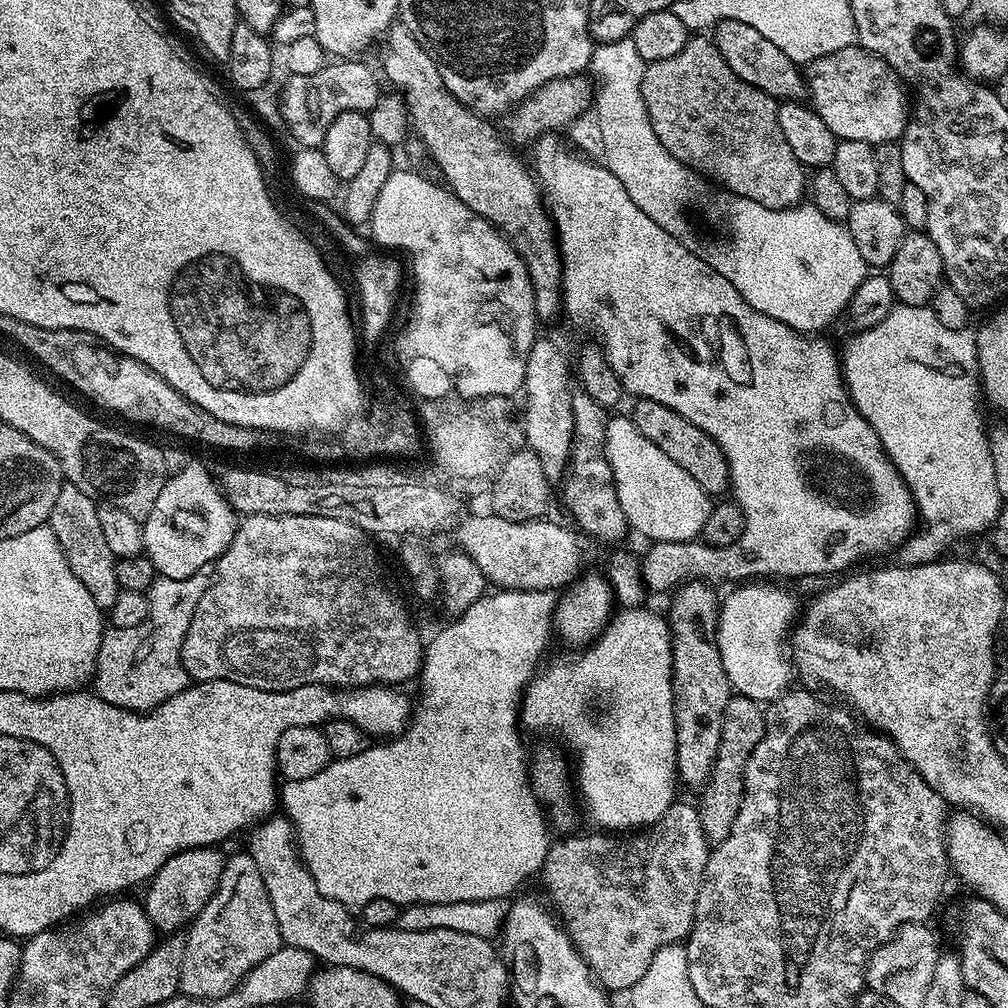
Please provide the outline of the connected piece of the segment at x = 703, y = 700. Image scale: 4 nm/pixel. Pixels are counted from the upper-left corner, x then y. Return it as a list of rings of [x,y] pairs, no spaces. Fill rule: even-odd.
[[[690,580],[671,593],[672,605],[666,611],[668,627],[672,630],[672,689],[676,692],[676,775],[679,783],[688,788],[703,789],[708,783],[718,754],[722,722],[726,706],[732,701],[734,689],[722,666],[722,654],[716,644],[716,631],[720,628],[721,597],[711,583]]]

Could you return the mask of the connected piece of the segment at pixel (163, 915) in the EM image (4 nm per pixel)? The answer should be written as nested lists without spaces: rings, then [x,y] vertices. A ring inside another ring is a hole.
[[[216,846],[207,848],[183,848],[160,867],[151,880],[147,881],[148,893],[142,897],[144,912],[150,918],[152,927],[160,934],[172,934],[183,929],[196,919],[206,902],[216,893],[218,882],[226,871],[226,856]]]

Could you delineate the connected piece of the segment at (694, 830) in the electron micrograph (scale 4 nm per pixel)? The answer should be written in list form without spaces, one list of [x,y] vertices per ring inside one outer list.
[[[674,802],[671,804],[666,810],[666,814],[662,814],[660,821],[651,825],[650,830],[645,831],[643,834],[624,834],[619,838],[613,838],[608,834],[596,834],[600,836],[568,836],[565,840],[558,841],[556,845],[553,843],[544,853],[542,877],[544,876],[544,884],[548,887],[549,894],[552,895],[553,901],[551,900],[551,903],[558,913],[559,919],[567,929],[568,937],[574,942],[574,946],[582,954],[585,962],[588,963],[588,969],[592,971],[596,981],[609,993],[627,993],[638,982],[638,978],[642,978],[642,974],[646,974],[646,969],[649,968],[650,962],[654,962],[654,954],[658,954],[658,950],[662,950],[662,946],[687,941],[689,934],[692,932],[692,924],[696,920],[698,890],[704,880],[704,868],[708,864],[710,845],[706,834],[702,830],[702,822],[700,821],[697,805],[695,803],[680,803]]]

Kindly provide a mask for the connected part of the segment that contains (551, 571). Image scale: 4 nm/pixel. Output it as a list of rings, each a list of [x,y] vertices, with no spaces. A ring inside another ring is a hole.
[[[495,514],[487,515],[465,515],[454,531],[460,543],[457,545],[478,562],[478,570],[482,570],[489,585],[514,592],[547,592],[563,589],[581,575],[590,540],[575,527],[555,524],[552,518],[510,522]]]

